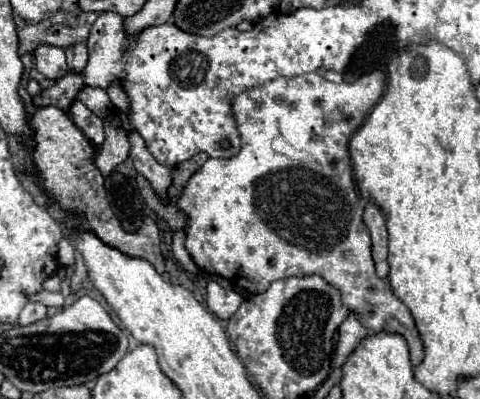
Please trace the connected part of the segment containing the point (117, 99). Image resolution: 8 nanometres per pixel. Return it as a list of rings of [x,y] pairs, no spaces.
[[[115,82],[115,84],[107,90],[107,94],[109,94],[109,98],[111,98],[111,102],[113,102],[115,108],[119,108],[119,110],[127,110],[127,108],[129,108],[129,98],[127,98],[127,94],[125,94],[125,90],[121,88],[119,82]]]

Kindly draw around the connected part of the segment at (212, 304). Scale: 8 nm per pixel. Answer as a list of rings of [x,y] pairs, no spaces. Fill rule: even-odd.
[[[206,278],[206,305],[217,318],[227,320],[235,314],[235,310],[239,308],[239,304],[243,302],[243,298],[235,292],[235,290],[227,290],[223,286],[219,286],[217,282],[213,282]]]

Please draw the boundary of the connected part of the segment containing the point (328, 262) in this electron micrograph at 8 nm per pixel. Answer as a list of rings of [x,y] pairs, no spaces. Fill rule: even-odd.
[[[343,66],[341,72],[335,72],[335,70],[325,70],[325,74],[317,74],[317,70],[309,72],[309,74],[303,74],[303,76],[297,76],[297,78],[275,78],[263,86],[257,86],[253,90],[245,90],[241,92],[235,102],[233,102],[233,116],[235,116],[235,122],[237,122],[237,130],[241,134],[241,150],[235,158],[229,158],[229,160],[223,160],[223,158],[209,158],[189,180],[189,184],[185,186],[185,192],[183,192],[183,198],[179,200],[179,208],[187,214],[187,228],[185,228],[185,248],[187,252],[191,254],[191,258],[195,260],[195,264],[209,272],[209,274],[219,274],[223,278],[227,278],[231,284],[239,286],[239,288],[245,288],[247,292],[251,294],[261,294],[269,288],[271,282],[275,280],[281,280],[281,278],[289,278],[289,276],[309,276],[309,274],[319,274],[323,276],[329,284],[333,284],[339,292],[341,292],[341,298],[343,298],[343,304],[355,312],[361,320],[363,326],[367,326],[367,330],[371,332],[397,332],[401,334],[407,344],[409,344],[409,352],[411,352],[411,364],[413,366],[419,366],[423,362],[423,342],[419,338],[419,332],[417,332],[417,326],[415,326],[415,320],[409,312],[409,308],[393,294],[391,286],[389,286],[389,280],[381,280],[377,278],[375,274],[375,262],[373,262],[373,256],[371,256],[371,238],[369,238],[369,228],[365,226],[363,222],[363,208],[361,206],[361,200],[359,200],[359,194],[355,190],[355,184],[353,184],[353,166],[351,166],[351,156],[349,156],[349,140],[351,136],[357,132],[357,128],[363,124],[363,120],[367,118],[367,114],[371,112],[371,108],[375,106],[375,102],[381,98],[383,94],[383,86],[385,86],[385,74],[383,72],[371,72],[371,74],[365,74],[361,76],[357,82],[353,84],[347,84],[343,78],[343,72],[345,72],[347,66]],[[281,136],[281,144],[275,144],[275,140]]]

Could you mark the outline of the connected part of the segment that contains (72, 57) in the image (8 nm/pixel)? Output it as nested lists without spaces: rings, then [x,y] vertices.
[[[79,42],[79,44],[65,48],[65,52],[67,52],[67,66],[75,72],[81,72],[87,64],[87,46],[83,42]]]

